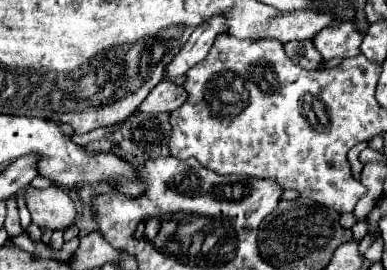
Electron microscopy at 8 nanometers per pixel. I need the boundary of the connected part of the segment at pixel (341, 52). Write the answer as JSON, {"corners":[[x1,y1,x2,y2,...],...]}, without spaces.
{"corners":[[335,23,335,27,325,27,319,31,319,35,313,39,313,45,323,55,323,59,347,59,361,53,361,39,363,33,353,23]]}

